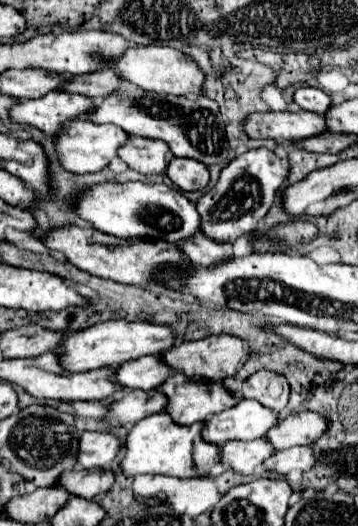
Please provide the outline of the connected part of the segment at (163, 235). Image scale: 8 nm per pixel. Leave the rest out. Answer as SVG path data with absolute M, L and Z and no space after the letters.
M103 183L79 195L75 203L77 215L93 223L95 229L121 239L165 239L177 243L189 239L199 231L201 217L183 193L167 185L149 183Z

